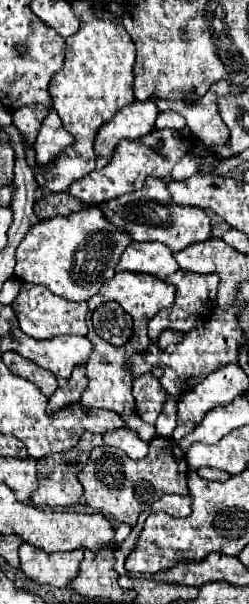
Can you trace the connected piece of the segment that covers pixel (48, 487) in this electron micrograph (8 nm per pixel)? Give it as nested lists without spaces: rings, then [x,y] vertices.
[[[83,433],[79,443],[67,451],[67,453],[55,453],[49,457],[43,457],[37,461],[37,491],[31,495],[31,501],[35,505],[47,505],[47,507],[71,507],[79,503],[79,497],[83,495],[83,485],[79,483],[77,475],[87,463],[87,447],[99,447],[103,445],[103,435]]]

